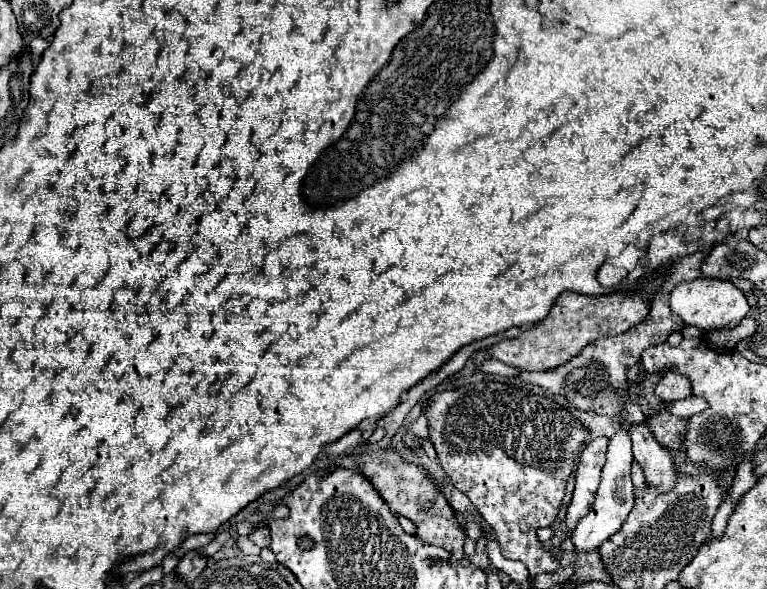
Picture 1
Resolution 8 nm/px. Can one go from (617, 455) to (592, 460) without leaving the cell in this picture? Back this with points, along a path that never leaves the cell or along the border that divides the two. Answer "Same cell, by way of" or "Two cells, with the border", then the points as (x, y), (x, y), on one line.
Two cells, with the border (571, 533), (577, 528), (578, 522), (590, 513), (594, 505), (597, 489), (601, 482), (601, 473), (607, 458), (609, 439)

